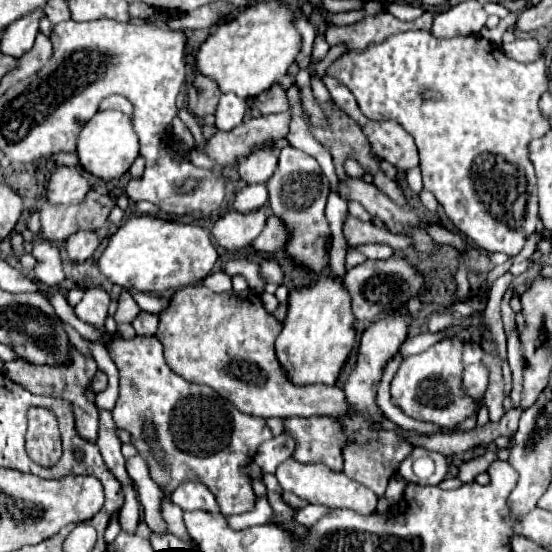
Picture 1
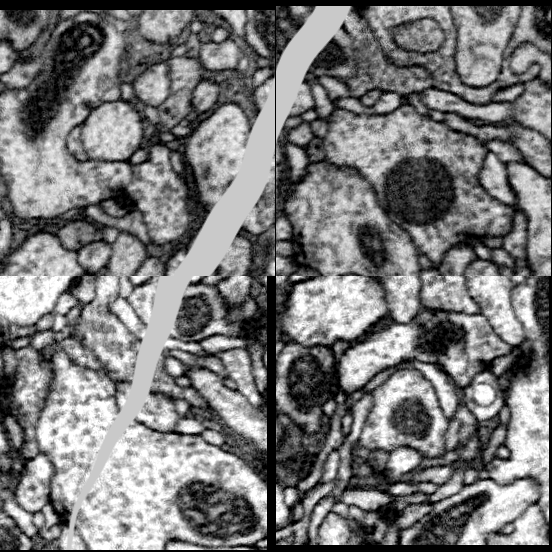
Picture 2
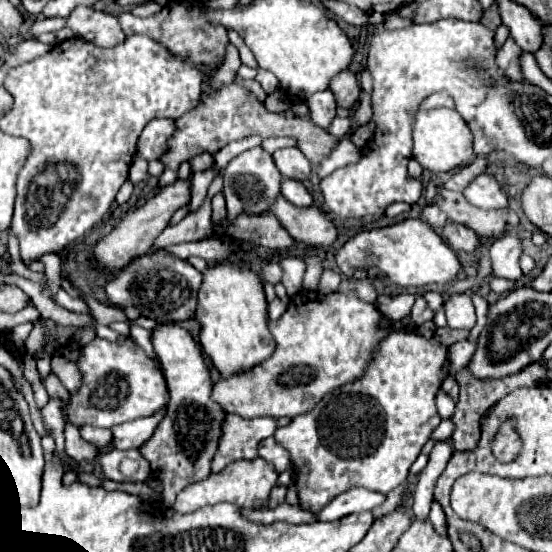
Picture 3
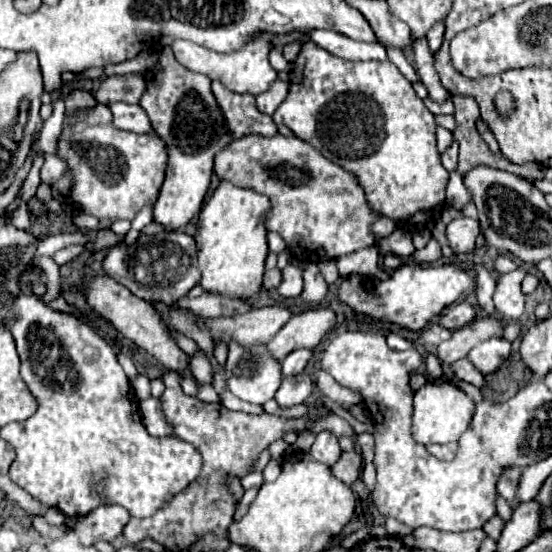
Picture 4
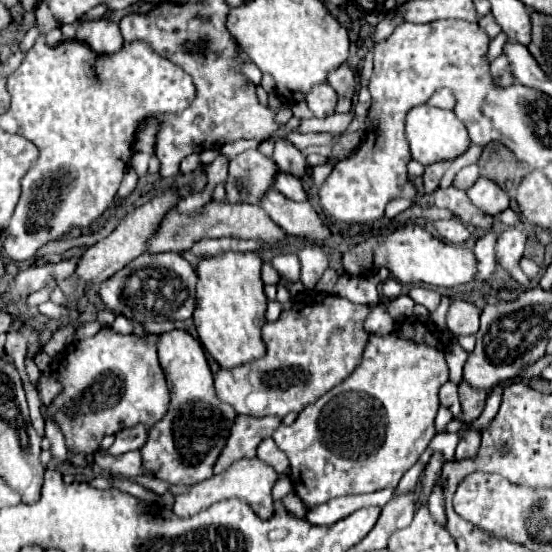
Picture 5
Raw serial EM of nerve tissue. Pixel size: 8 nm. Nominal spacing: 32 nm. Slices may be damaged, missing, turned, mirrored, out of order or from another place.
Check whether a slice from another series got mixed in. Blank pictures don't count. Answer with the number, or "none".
none

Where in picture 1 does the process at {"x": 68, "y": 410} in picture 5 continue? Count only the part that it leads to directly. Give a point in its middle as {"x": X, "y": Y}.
{"x": 429, "y": 387}

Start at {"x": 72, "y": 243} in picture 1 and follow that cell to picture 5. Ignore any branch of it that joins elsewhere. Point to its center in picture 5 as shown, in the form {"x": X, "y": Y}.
{"x": 452, "y": 231}

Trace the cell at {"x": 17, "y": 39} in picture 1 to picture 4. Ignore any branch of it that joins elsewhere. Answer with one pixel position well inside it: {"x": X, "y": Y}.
{"x": 517, "y": 532}

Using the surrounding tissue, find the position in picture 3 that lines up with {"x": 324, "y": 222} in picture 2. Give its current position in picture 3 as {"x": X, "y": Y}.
{"x": 330, "y": 328}

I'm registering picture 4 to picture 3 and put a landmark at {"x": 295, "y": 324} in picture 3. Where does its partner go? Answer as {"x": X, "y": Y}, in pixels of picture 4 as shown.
{"x": 295, "y": 228}

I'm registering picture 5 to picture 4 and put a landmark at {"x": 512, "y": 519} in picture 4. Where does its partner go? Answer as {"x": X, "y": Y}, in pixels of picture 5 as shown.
{"x": 508, "y": 30}

